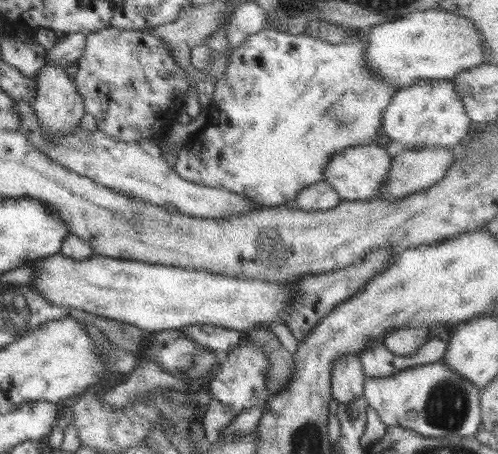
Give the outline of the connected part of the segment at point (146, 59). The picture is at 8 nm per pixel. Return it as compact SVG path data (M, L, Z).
M109 27L86 36L86 48L75 62L78 71L73 79L83 98L85 112L96 117L98 130L122 142L154 141L160 145L160 140L184 110L184 96L191 80L189 74L178 66L165 42L152 32Z

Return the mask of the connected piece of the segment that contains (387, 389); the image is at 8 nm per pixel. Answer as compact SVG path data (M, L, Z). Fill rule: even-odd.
M444 360L408 368L392 377L367 377L363 396L387 426L400 426L431 438L476 436L482 430L481 390L448 369Z

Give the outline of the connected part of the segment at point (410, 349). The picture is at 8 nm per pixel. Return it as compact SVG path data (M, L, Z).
M404 326L384 332L384 346L398 358L413 355L429 340L429 332L418 326Z

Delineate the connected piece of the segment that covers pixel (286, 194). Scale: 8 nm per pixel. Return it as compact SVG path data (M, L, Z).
M265 29L257 34L250 35L231 52L229 56L230 62L227 64L222 76L218 77L215 82L208 123L195 137L191 137L181 147L173 170L184 180L198 185L225 188L226 190L243 194L246 198L251 198L253 202L263 204L263 206L275 207L276 205L288 204L298 194L298 191L323 180L323 171L326 170L326 164L330 162L330 157L334 153L350 148L350 145L375 142L381 133L382 113L400 88L389 82L384 82L377 76L377 70L369 68L365 63L366 47L367 39L349 39L342 44L330 44L312 35L288 34L272 29Z

